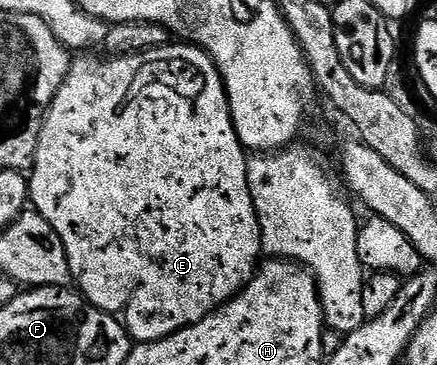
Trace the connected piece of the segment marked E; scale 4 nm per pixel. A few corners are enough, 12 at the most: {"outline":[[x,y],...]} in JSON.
{"outline":[[213,60],[71,61],[28,198],[135,343],[264,251]]}

